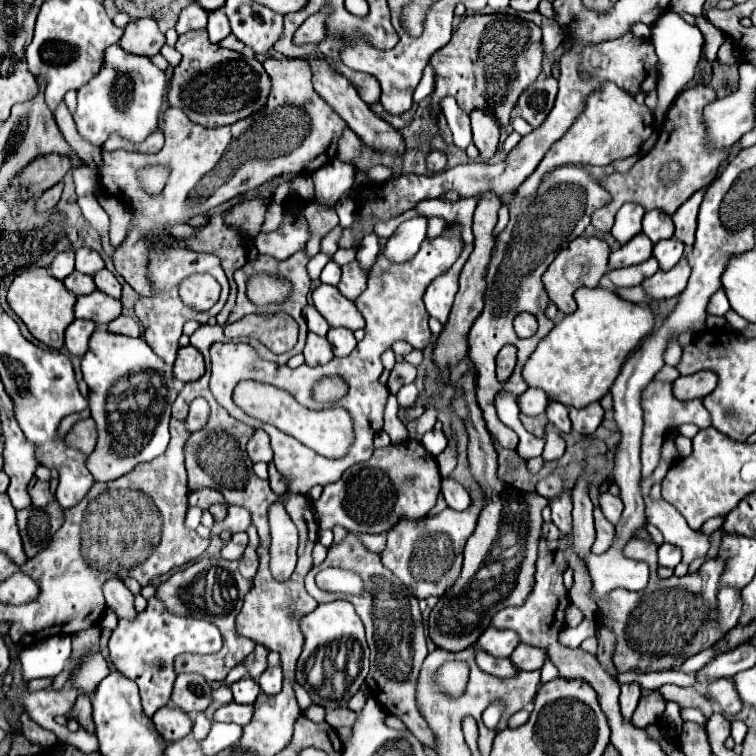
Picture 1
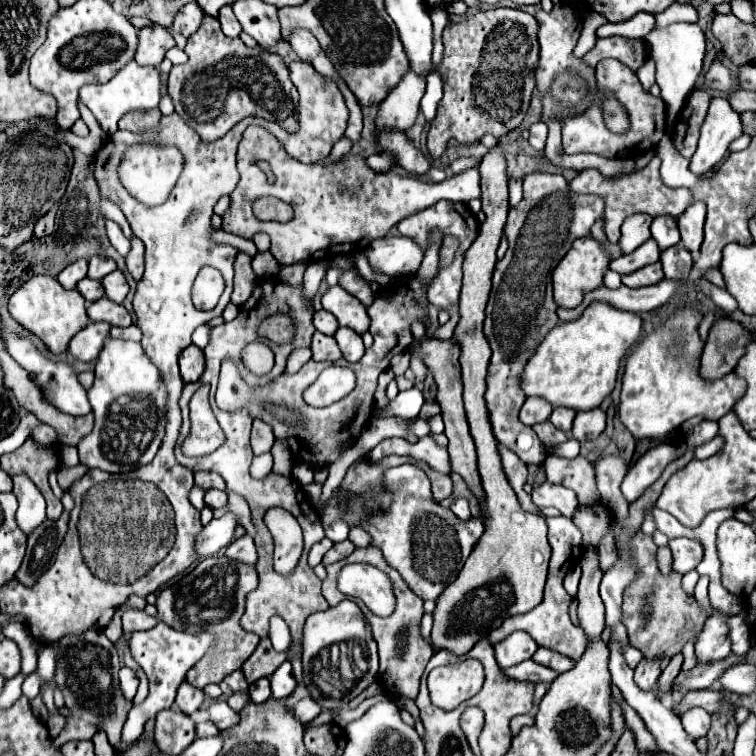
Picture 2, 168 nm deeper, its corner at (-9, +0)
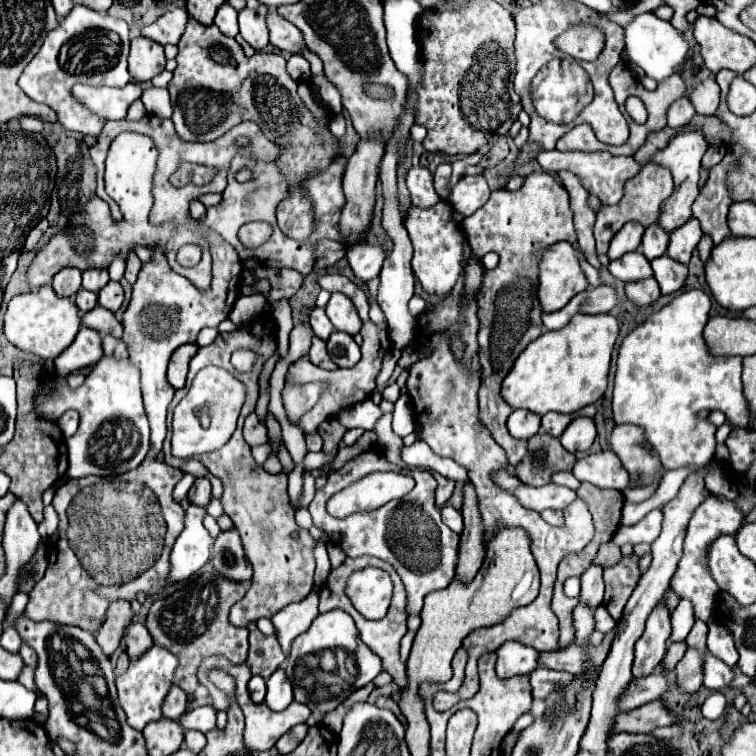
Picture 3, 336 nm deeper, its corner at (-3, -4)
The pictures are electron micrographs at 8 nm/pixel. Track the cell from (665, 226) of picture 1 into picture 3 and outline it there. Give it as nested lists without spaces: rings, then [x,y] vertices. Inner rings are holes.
[[[656,223],[646,227],[644,237],[642,237],[642,247],[640,247],[644,257],[648,261],[652,261],[656,257],[662,257],[666,253],[666,247],[668,247],[668,233],[664,229],[656,227]]]

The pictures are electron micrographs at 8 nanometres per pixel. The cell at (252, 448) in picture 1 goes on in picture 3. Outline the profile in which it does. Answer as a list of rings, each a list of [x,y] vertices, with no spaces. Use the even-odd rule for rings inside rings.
[[[250,413],[244,421],[244,439],[250,447],[256,447],[256,445],[264,445],[268,443],[268,433],[266,433],[266,425],[258,421],[256,413]]]

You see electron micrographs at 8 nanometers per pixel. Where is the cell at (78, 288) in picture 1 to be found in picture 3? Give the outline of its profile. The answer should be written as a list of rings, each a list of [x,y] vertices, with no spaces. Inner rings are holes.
[[[80,289],[80,291],[76,293],[76,307],[78,307],[82,313],[94,309],[96,305],[98,305],[98,297],[96,297],[96,293],[86,291],[86,289]]]

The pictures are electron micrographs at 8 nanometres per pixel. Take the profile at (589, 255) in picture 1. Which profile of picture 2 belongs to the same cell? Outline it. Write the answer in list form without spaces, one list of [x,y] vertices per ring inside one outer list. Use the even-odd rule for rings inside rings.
[[[592,237],[576,239],[572,243],[572,249],[564,255],[564,259],[558,263],[558,267],[552,273],[556,303],[560,307],[568,307],[568,309],[578,307],[588,291],[594,291],[602,285],[608,265],[610,265],[610,255],[606,253],[606,249],[596,239],[592,239]]]

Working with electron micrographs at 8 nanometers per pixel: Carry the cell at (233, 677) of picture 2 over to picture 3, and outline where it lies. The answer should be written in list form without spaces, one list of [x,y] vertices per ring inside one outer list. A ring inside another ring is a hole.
[[[222,655],[206,657],[206,659],[200,663],[200,669],[198,669],[198,681],[200,681],[200,685],[204,685],[204,687],[210,691],[212,707],[214,707],[216,711],[220,711],[220,709],[226,709],[226,707],[228,707],[228,697],[226,697],[220,689],[216,689],[216,687],[208,681],[208,677],[206,677],[206,673],[208,673],[210,669],[214,669],[214,667],[224,669],[226,673],[230,673],[230,675],[236,679],[236,699],[238,699],[240,709],[244,711],[245,717],[243,736],[246,749],[250,749],[250,751],[266,751],[266,749],[272,749],[280,735],[284,735],[290,727],[294,727],[294,725],[298,725],[298,723],[306,723],[306,719],[310,717],[310,709],[308,709],[308,707],[304,707],[302,703],[296,703],[296,701],[294,701],[294,703],[290,703],[290,705],[288,705],[288,709],[284,709],[284,711],[280,711],[280,713],[270,711],[270,709],[266,707],[266,703],[256,705],[256,703],[250,699],[250,695],[248,695],[248,687],[246,687],[246,683],[248,683],[248,681],[250,681],[250,677],[252,677],[250,667],[248,667],[246,663],[242,663],[242,665],[234,665],[234,663],[230,663],[230,661],[228,661],[226,657],[222,657]]]

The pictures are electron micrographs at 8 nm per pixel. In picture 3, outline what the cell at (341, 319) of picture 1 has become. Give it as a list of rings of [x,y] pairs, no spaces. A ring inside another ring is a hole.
[[[332,293],[328,305],[326,305],[326,315],[336,327],[336,331],[344,331],[348,335],[356,335],[362,327],[362,321],[356,313],[354,303],[342,295],[342,293]]]

